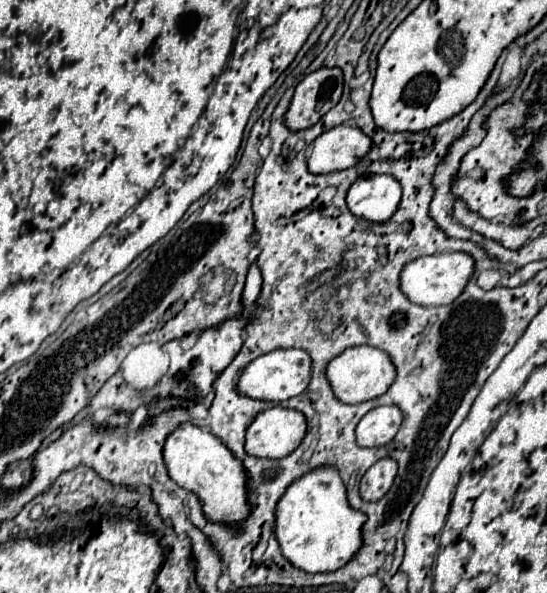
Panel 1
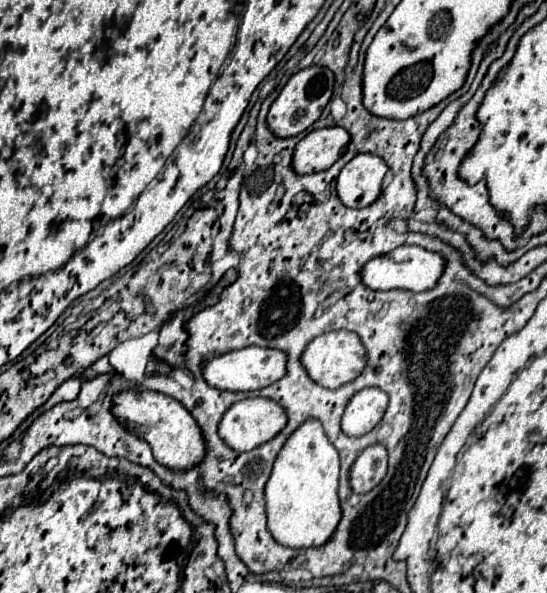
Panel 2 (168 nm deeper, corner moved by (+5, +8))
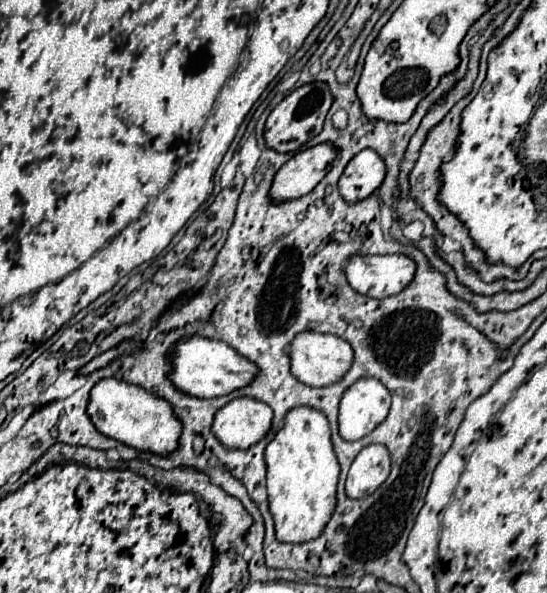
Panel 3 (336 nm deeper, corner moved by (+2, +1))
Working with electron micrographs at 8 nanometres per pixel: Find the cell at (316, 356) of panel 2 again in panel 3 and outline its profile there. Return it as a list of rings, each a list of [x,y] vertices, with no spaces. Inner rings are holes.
[[[301,332],[293,340],[291,346],[291,374],[299,378],[307,386],[323,388],[339,382],[353,364],[353,348],[339,336],[333,334],[317,334],[317,332]]]

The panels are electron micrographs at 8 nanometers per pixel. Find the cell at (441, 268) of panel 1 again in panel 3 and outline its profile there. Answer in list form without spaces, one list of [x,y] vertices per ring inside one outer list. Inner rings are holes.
[[[405,254],[353,256],[345,268],[347,282],[359,294],[387,298],[405,290],[415,278],[415,260]]]

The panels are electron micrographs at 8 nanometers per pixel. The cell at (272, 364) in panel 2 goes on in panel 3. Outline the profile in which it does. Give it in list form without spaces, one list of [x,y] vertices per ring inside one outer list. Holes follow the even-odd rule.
[[[193,336],[177,344],[175,358],[173,358],[173,370],[169,378],[175,384],[175,388],[183,390],[185,394],[191,394],[197,398],[217,398],[217,396],[225,396],[233,390],[249,386],[257,376],[259,376],[257,364],[237,354],[225,342]]]

